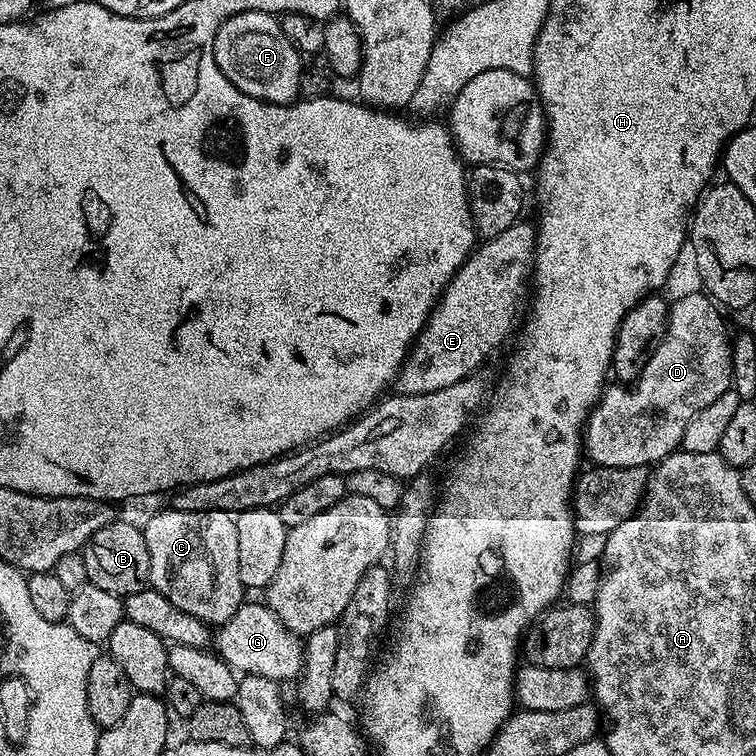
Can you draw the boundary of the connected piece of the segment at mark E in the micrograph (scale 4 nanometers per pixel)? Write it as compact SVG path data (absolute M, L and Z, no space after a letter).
M517 222L510 230L485 239L444 287L394 381L399 395L430 394L430 390L462 382L511 334L512 327L514 332L520 303L525 303L530 292L536 250L536 229L524 223Z

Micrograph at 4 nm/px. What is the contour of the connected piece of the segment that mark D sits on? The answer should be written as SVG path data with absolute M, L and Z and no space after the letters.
M703 291L688 292L681 300L672 300L668 309L668 325L664 327L664 335L660 337L655 350L652 352L651 358L646 362L646 366L642 370L642 374L637 378L635 384L627 388L619 382L612 382L605 387L600 393L600 400L592 408L592 413L588 416L588 423L584 425L582 433L582 448L592 459L593 465L601 468L625 468L626 466L638 466L639 468L648 468L655 466L680 448L682 442L682 434L686 430L686 426L694 418L694 414L698 414L698 410L706 410L706 406L710 406L710 402L715 402L717 398L722 398L722 394L730 391L732 386L732 340L730 332L728 336L728 328L724 325L724 320L720 317L721 309Z

